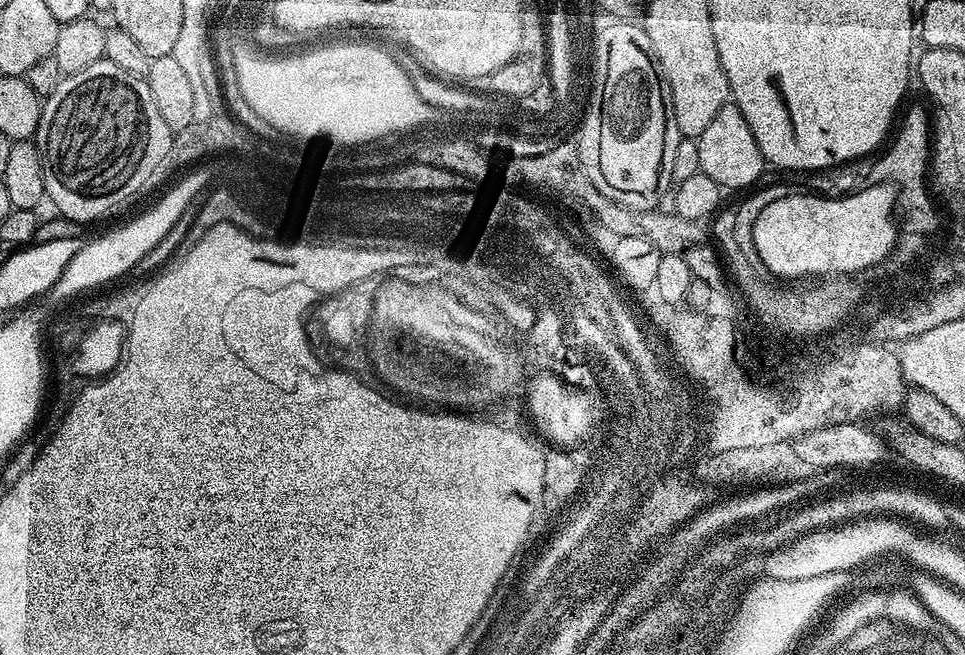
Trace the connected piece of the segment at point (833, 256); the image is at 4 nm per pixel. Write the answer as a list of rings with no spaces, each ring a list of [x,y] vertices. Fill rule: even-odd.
[[[882,188],[868,195],[862,194],[856,200],[850,199],[847,194],[841,195],[840,200],[803,194],[781,198],[757,213],[753,222],[754,246],[773,275],[788,282],[799,281],[799,276],[824,278],[829,274],[861,273],[868,267],[887,261],[897,247],[898,228],[888,213],[888,198],[889,194],[883,192]]]

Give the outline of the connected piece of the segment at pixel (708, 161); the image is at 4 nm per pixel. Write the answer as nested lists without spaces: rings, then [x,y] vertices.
[[[731,102],[724,104],[718,114],[714,114],[714,122],[702,130],[702,134],[696,140],[698,146],[698,162],[700,171],[706,173],[714,182],[720,184],[721,189],[748,188],[751,189],[756,179],[766,169],[766,161],[762,150],[758,150],[758,142],[754,140],[754,134],[750,132],[750,126],[746,126],[746,118],[742,118],[742,110]]]

